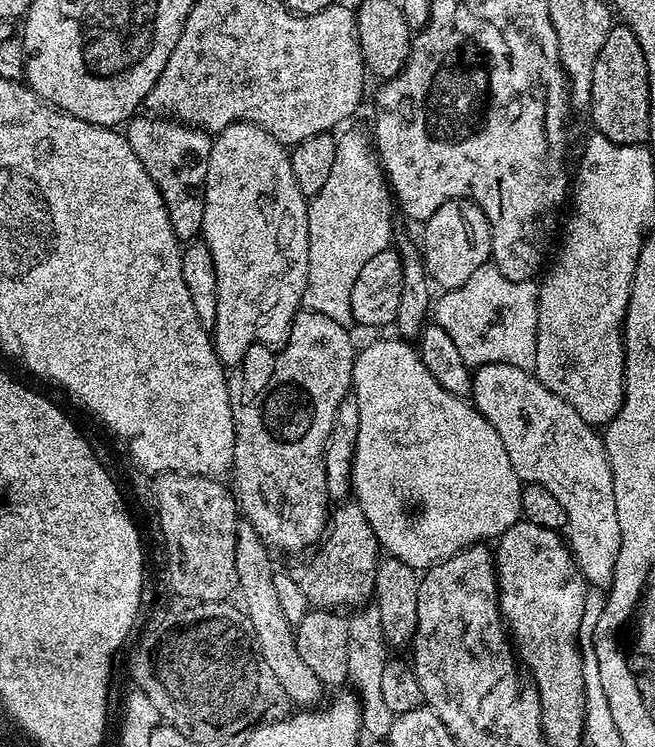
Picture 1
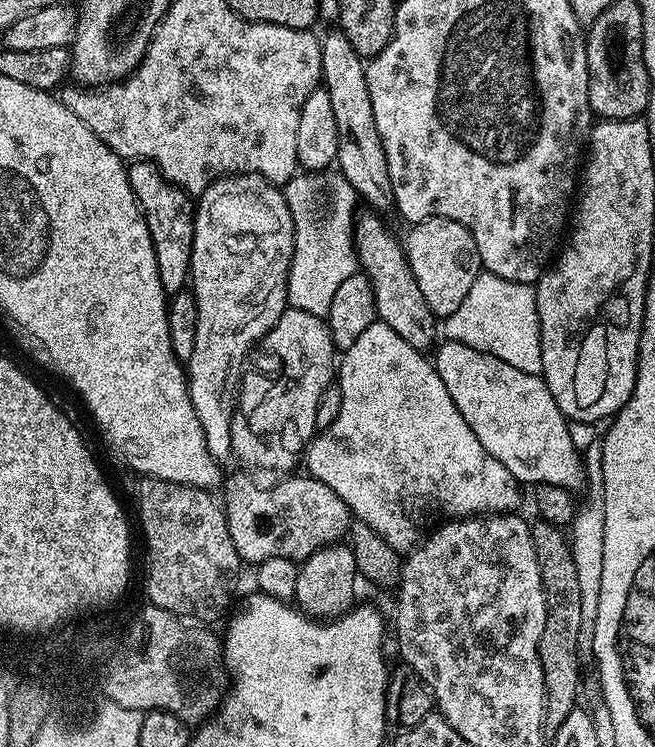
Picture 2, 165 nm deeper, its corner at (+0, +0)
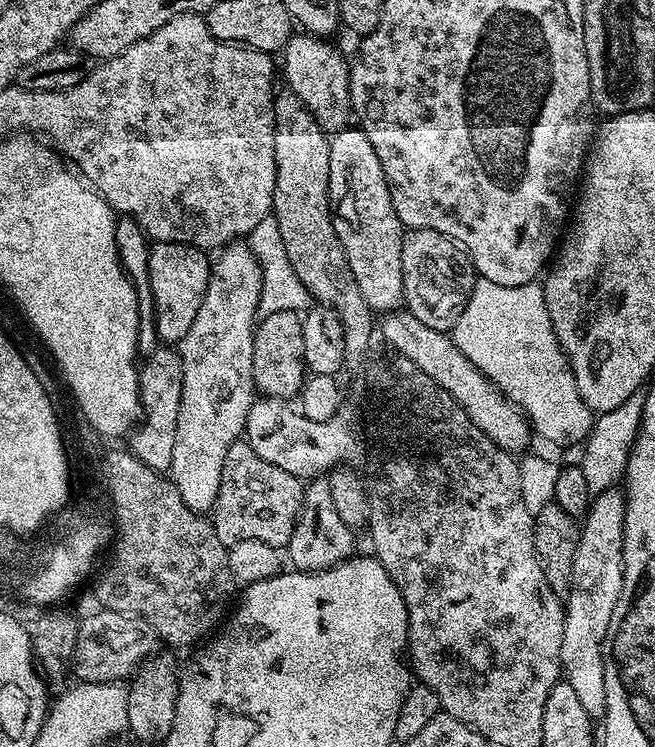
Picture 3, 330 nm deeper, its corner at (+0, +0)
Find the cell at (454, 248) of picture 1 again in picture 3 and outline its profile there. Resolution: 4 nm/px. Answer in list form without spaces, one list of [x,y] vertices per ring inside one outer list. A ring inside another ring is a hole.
[[[412,230],[405,235],[404,245],[402,246],[402,286],[404,287],[404,304],[406,305],[407,311],[412,312],[414,318],[418,319],[420,322],[424,322],[426,326],[430,326],[434,330],[447,334],[451,333],[452,328],[456,325],[458,318],[462,314],[462,310],[466,306],[466,302],[470,298],[472,287],[476,285],[477,279],[478,273],[475,266],[472,264],[472,259],[469,258],[468,253],[465,252],[456,241],[451,240],[449,236],[443,236],[434,230]]]

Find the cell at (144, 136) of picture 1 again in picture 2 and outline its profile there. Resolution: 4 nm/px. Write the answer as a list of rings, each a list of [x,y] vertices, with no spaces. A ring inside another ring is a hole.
[[[139,159],[129,163],[127,169],[132,192],[144,211],[144,221],[148,223],[152,235],[152,245],[156,251],[156,261],[160,267],[160,278],[164,287],[168,290],[183,289],[189,283],[192,271],[193,201],[183,188],[166,179],[151,160]]]

